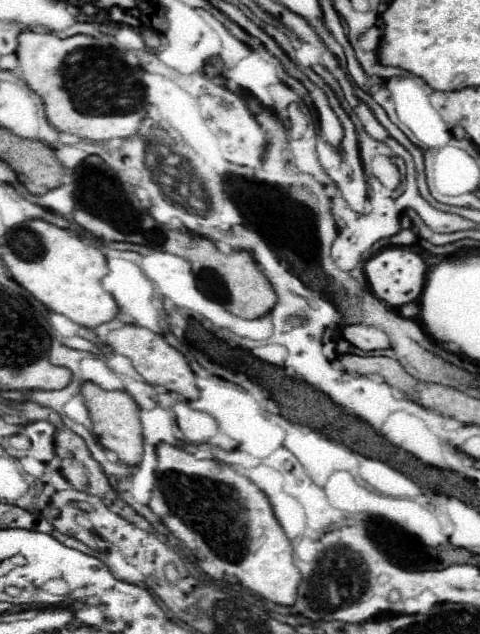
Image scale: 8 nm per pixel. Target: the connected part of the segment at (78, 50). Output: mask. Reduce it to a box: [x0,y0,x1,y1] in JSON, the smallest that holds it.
[16,31,146,141]

